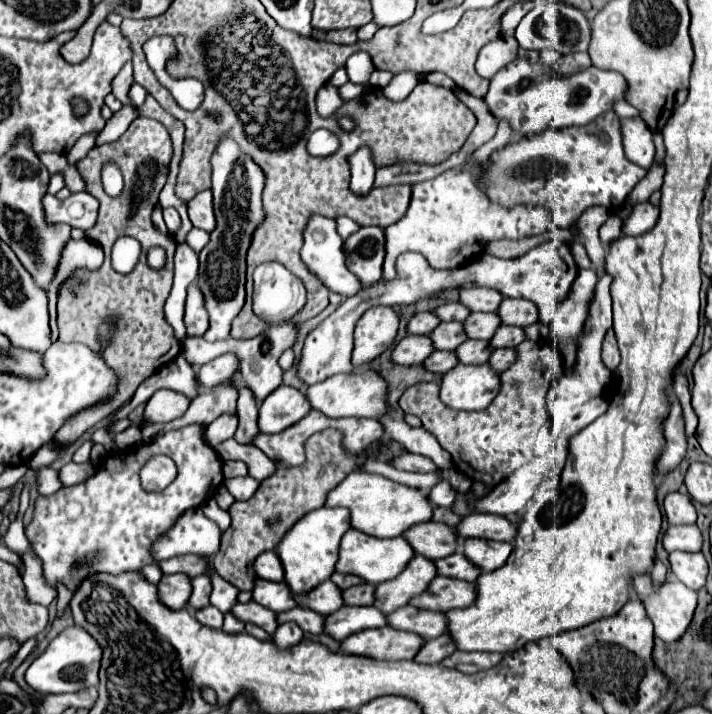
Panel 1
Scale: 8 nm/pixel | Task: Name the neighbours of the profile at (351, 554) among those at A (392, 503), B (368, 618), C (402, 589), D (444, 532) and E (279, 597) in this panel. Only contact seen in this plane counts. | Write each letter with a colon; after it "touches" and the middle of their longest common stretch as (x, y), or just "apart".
A: touches (374, 535)
B: apart
C: touches (398, 573)
D: touches (408, 544)
E: apart

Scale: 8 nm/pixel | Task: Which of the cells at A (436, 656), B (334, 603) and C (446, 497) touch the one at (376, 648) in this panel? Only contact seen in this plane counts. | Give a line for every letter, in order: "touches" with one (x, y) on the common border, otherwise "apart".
A: touches (418, 649)
B: apart
C: apart

